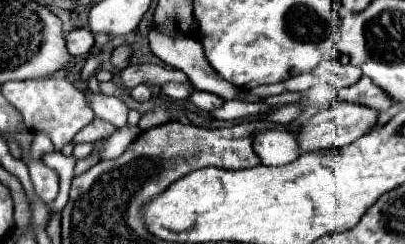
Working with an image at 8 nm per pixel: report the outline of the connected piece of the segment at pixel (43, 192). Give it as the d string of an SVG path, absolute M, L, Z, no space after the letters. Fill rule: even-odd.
M39 159L29 165L29 173L31 173L31 181L35 185L37 195L45 203L53 203L57 193L59 193L59 177L57 177L57 173L51 171L49 167L45 167Z

